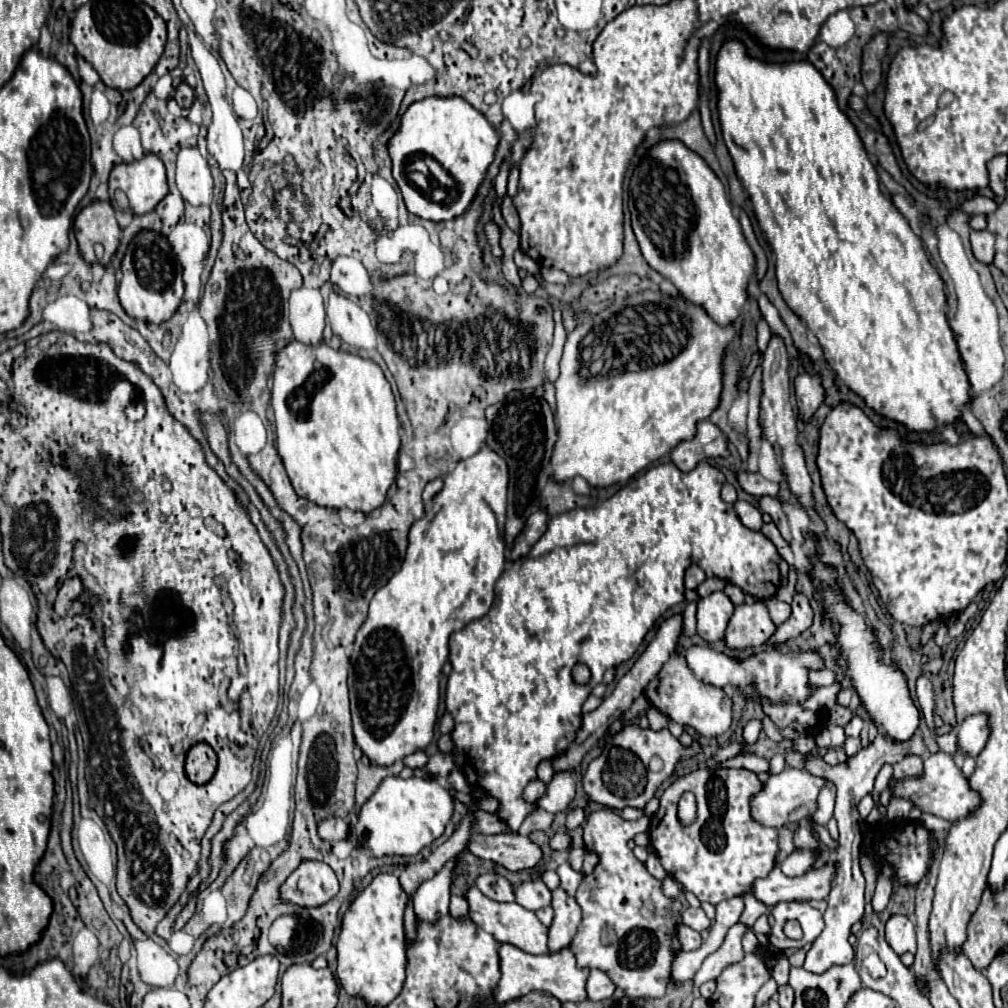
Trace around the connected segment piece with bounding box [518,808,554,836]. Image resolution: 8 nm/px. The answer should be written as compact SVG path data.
M536 808L536 810L532 810L530 814L528 814L528 818L524 820L524 824L522 824L522 828L518 830L522 836L526 834L530 834L530 832L534 832L534 830L546 830L546 828L550 828L550 824L552 824L552 820L554 820L554 816L550 814L550 812L546 812L546 810L542 810L542 808Z

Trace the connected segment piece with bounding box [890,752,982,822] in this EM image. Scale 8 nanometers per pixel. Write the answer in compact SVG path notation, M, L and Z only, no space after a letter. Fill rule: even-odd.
M936 752L924 760L922 780L898 780L898 784L894 784L894 780L890 780L890 788L894 788L894 792L898 792L898 796L910 796L910 800L914 800L914 804L922 812L936 814L936 816L950 820L950 822L956 822L956 820L970 816L982 804L980 794L970 788L968 778L956 766L954 758L950 754L944 754L944 752Z

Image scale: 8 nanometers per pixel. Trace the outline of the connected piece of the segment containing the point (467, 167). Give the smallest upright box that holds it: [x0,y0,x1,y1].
[388,96,498,220]

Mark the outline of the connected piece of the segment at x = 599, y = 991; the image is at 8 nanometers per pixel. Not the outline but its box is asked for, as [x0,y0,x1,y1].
[586,972,614,1002]

